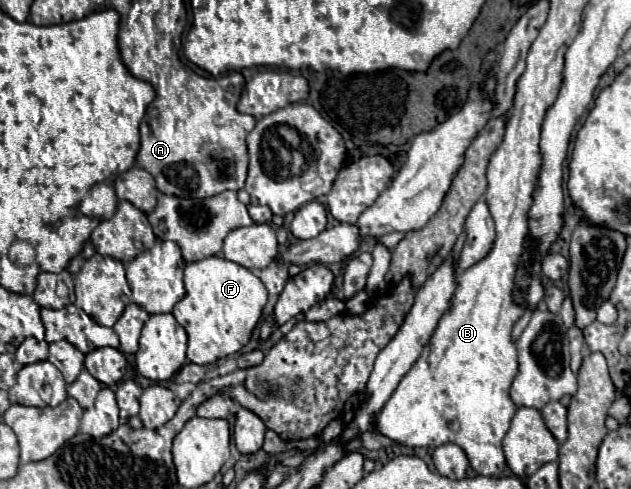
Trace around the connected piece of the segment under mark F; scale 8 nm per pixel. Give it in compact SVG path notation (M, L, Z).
M210 256L184 268L184 286L186 294L176 302L172 314L188 334L188 360L194 364L214 364L238 352L250 340L268 300L260 278L240 264Z

